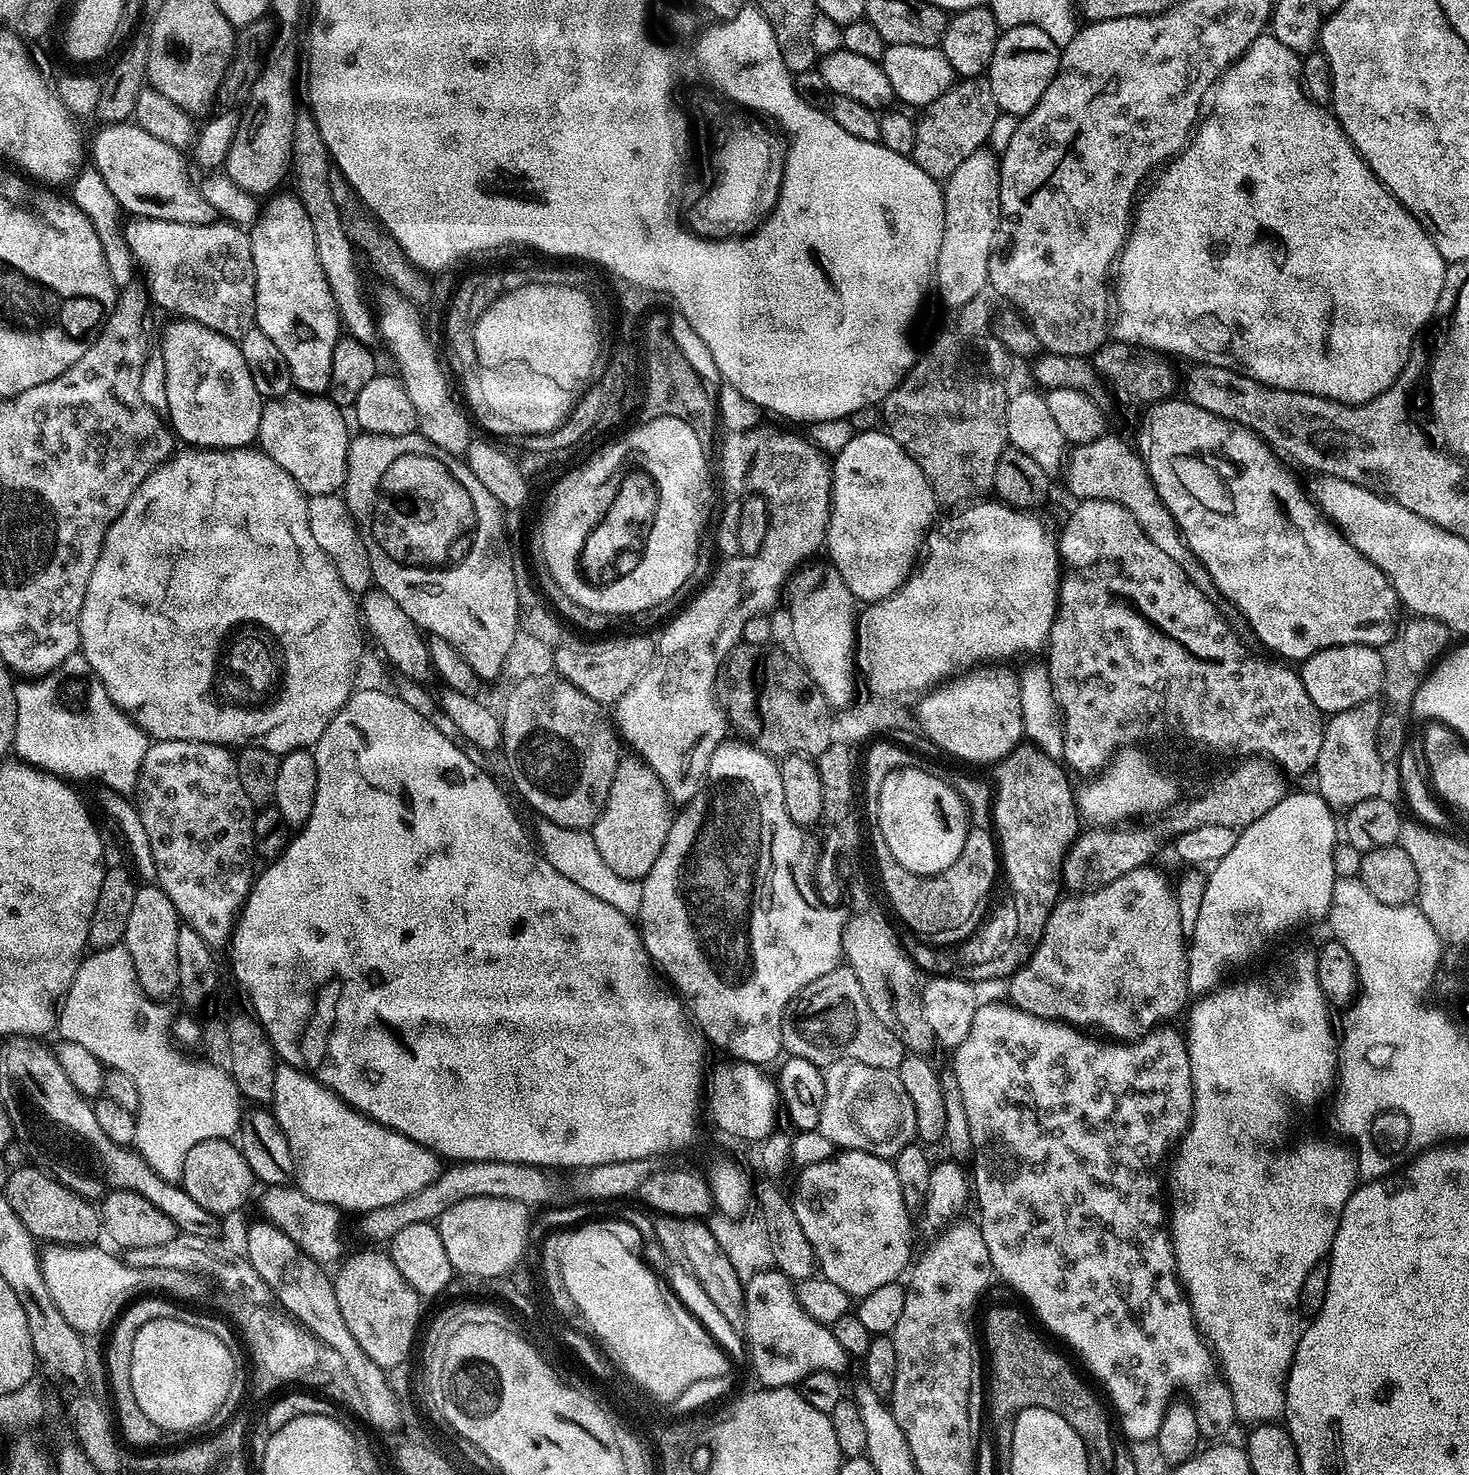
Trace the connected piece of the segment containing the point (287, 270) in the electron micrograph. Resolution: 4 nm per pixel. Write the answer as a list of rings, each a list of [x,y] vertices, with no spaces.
[[[296,194],[280,195],[267,201],[269,204],[248,232],[256,275],[255,327],[261,328],[282,350],[293,385],[299,391],[324,394],[330,386],[334,346],[342,335],[341,318],[318,260],[310,217]]]

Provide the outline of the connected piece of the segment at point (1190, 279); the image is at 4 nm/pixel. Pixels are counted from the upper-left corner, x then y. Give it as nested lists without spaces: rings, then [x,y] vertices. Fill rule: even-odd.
[[[1261,34],[1216,81],[1210,93],[1212,109],[1209,110],[1208,117],[1206,117],[1206,112],[1203,119],[1199,121],[1198,127],[1193,131],[1188,143],[1185,144],[1184,149],[1159,169],[1158,175],[1147,185],[1147,188],[1149,187],[1148,193],[1146,193],[1146,188],[1135,205],[1134,215],[1130,220],[1130,231],[1118,257],[1118,263],[1114,268],[1114,308],[1115,311],[1117,308],[1120,313],[1117,316],[1115,313],[1110,332],[1119,343],[1131,344],[1141,350],[1167,354],[1172,358],[1185,356],[1188,360],[1196,360],[1194,362],[1197,365],[1213,364],[1223,368],[1237,368],[1245,376],[1251,376],[1253,380],[1257,380],[1260,384],[1265,384],[1268,387],[1316,395],[1340,404],[1362,405],[1371,402],[1375,396],[1385,392],[1398,378],[1398,374],[1402,374],[1405,362],[1413,355],[1412,343],[1415,342],[1416,335],[1423,330],[1424,323],[1435,314],[1436,307],[1440,304],[1440,295],[1444,292],[1446,261],[1442,258],[1442,254],[1438,254],[1438,246],[1434,246],[1432,235],[1420,225],[1420,222],[1414,218],[1414,214],[1410,214],[1406,210],[1406,206],[1402,206],[1402,202],[1398,202],[1398,198],[1394,198],[1391,190],[1372,173],[1370,166],[1360,156],[1360,151],[1352,145],[1350,138],[1342,130],[1342,126],[1337,122],[1331,111],[1325,105],[1314,103],[1304,92],[1304,85],[1300,83],[1300,62],[1301,57],[1297,56],[1294,50],[1290,50],[1290,46],[1282,46],[1282,42],[1278,42],[1278,38],[1274,38],[1271,34]]]

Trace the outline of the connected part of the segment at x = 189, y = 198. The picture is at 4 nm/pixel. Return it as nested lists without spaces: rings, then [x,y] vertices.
[[[134,122],[104,124],[101,129],[101,132],[93,138],[92,144],[90,140],[90,160],[101,172],[111,193],[114,194],[114,198],[117,199],[125,213],[136,218],[169,220],[183,224],[217,223],[216,208],[212,205],[215,203],[197,185],[196,189],[188,177],[180,173],[184,168],[184,160],[180,157],[183,156],[181,149],[166,146],[166,142],[154,138],[154,134],[146,134],[146,130],[142,130]]]

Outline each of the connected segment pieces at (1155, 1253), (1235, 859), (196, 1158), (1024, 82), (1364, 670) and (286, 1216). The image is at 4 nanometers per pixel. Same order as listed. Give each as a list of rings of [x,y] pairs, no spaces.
[[[1011,1002],[1003,1003],[981,1003],[977,1007],[974,1022],[970,1022],[970,1034],[966,1034],[963,1042],[951,1053],[950,1064],[950,1070],[957,1076],[959,1089],[962,1090],[970,1126],[973,1142],[970,1172],[972,1168],[974,1200],[976,1196],[976,1204],[980,1207],[978,1223],[982,1238],[986,1238],[986,1250],[990,1250],[993,1273],[999,1279],[1001,1276],[1025,1300],[1023,1303],[1031,1309],[1037,1321],[1040,1319],[1049,1328],[1044,1327],[1052,1336],[1054,1334],[1058,1339],[1065,1340],[1080,1355],[1081,1362],[1092,1371],[1093,1378],[1108,1391],[1120,1415],[1120,1428],[1130,1439],[1155,1441],[1168,1406],[1173,1403],[1175,1396],[1172,1395],[1179,1388],[1189,1396],[1185,1397],[1196,1410],[1201,1437],[1208,1442],[1227,1437],[1224,1435],[1238,1424],[1233,1398],[1227,1384],[1218,1375],[1214,1357],[1192,1318],[1192,1308],[1176,1278],[1176,1260],[1172,1257],[1172,1246],[1165,1228],[1166,1204],[1162,1199],[1162,1180],[1155,1176],[1164,1151],[1165,1156],[1169,1151],[1168,1142],[1175,1143],[1183,1135],[1192,1117],[1192,1071],[1185,1033],[1181,1029],[1179,1032],[1176,1028],[1168,1028],[1172,1026],[1157,1026],[1131,1042],[1113,1042],[1108,1038],[1095,1040],[1079,1027],[1024,1012]]]
[[[1289,791],[1274,810],[1266,810],[1258,822],[1243,829],[1236,837],[1234,850],[1230,850],[1230,854],[1226,854],[1226,858],[1219,860],[1207,873],[1198,920],[1186,944],[1189,993],[1207,994],[1213,991],[1225,979],[1224,968],[1250,959],[1255,952],[1263,950],[1267,940],[1290,931],[1295,924],[1304,924],[1307,920],[1323,921],[1327,917],[1338,879],[1334,857],[1338,820],[1332,817],[1335,816],[1333,809],[1320,797],[1319,791],[1311,791]]]
[[[231,1139],[199,1140],[197,1144],[190,1146],[190,1154],[186,1154],[179,1183],[184,1192],[190,1194],[190,1198],[194,1198],[198,1206],[202,1206],[202,1210],[210,1210],[218,1217],[227,1218],[247,1202],[254,1177],[246,1158]]]
[[[1036,25],[1003,29],[994,46],[994,58],[990,58],[986,73],[997,109],[1021,118],[1034,110],[1034,106],[1038,106],[1038,98],[1046,94],[1046,86],[1050,86],[1058,70],[1061,51],[1062,48],[1050,40],[1049,34]]]
[[[1343,644],[1326,650],[1318,650],[1299,665],[1300,684],[1303,695],[1318,706],[1318,710],[1325,714],[1335,714],[1342,710],[1350,710],[1367,700],[1377,699],[1384,688],[1384,655],[1379,648],[1372,648],[1368,644]]]
[[[287,1183],[268,1186],[263,1191],[265,1192],[260,1196],[260,1208],[264,1211],[263,1219],[267,1223],[297,1244],[320,1266],[332,1263],[335,1265],[341,1259],[340,1219],[342,1216],[337,1209],[330,1207],[329,1204],[314,1202],[314,1198],[307,1196],[298,1186],[289,1186]]]

